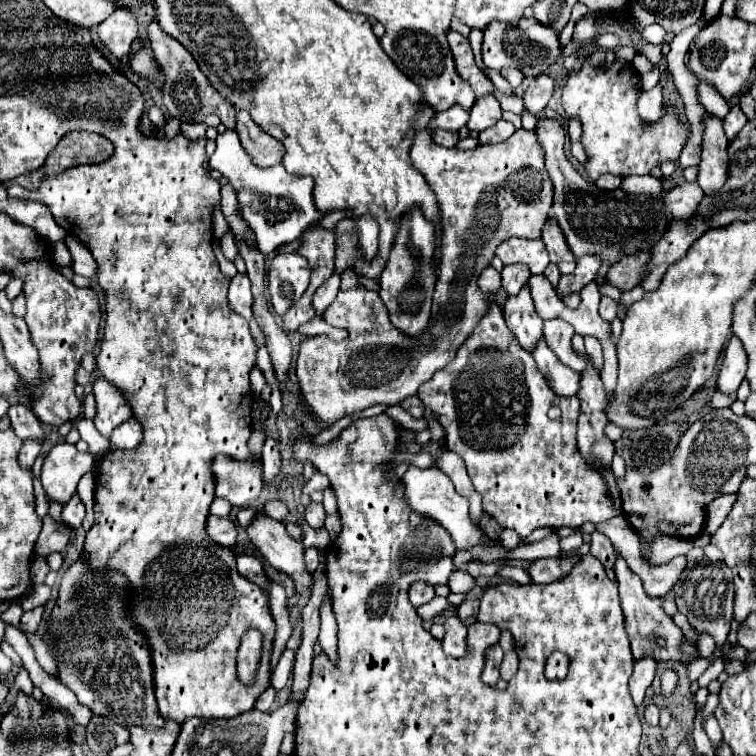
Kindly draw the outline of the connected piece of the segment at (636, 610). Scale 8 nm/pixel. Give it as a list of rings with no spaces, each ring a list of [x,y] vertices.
[[[620,555],[616,557],[614,573],[616,573],[618,587],[620,587],[620,605],[622,605],[626,633],[628,633],[628,639],[630,639],[630,645],[632,645],[634,659],[654,657],[656,661],[674,661],[674,663],[678,661],[680,665],[688,667],[688,663],[694,657],[682,653],[682,643],[686,643],[686,637],[684,637],[682,629],[662,611],[660,599],[650,599],[644,593],[642,581],[638,579],[638,575],[634,575],[634,571],[630,571],[630,567],[626,565],[626,561]]]

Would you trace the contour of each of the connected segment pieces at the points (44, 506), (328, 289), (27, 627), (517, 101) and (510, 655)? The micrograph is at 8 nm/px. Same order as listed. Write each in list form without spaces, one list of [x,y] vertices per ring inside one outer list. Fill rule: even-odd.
[[[39,478],[33,480],[34,496],[35,496],[35,511],[42,519],[49,512],[50,502],[42,487]]]
[[[332,275],[324,285],[318,287],[318,291],[314,293],[314,299],[312,299],[312,305],[314,305],[314,311],[318,315],[322,315],[336,299],[336,293],[340,289],[340,277],[338,275]]]
[[[38,605],[32,611],[26,611],[22,615],[22,629],[24,631],[36,631],[38,625],[40,625],[40,621],[42,621],[42,613],[44,613],[44,605]]]
[[[494,89],[492,95],[500,101],[502,111],[509,111],[518,115],[524,112],[523,99],[521,97],[516,97],[516,95],[504,95],[500,89]]]
[[[510,649],[510,651],[504,655],[502,667],[500,667],[500,677],[506,679],[506,681],[510,681],[510,679],[516,675],[516,671],[518,671],[518,661],[520,661],[520,659],[518,659],[516,651]]]

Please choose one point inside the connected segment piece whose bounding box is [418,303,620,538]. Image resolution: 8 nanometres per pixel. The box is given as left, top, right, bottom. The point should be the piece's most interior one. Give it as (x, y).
(517, 437)

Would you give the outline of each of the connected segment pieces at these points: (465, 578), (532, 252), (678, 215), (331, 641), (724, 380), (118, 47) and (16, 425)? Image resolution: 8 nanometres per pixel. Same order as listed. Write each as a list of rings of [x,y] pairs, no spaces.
[[[452,571],[450,575],[450,591],[456,593],[456,591],[472,591],[476,587],[476,579],[464,571]]]
[[[512,237],[512,239],[498,245],[496,255],[502,259],[504,265],[526,263],[532,273],[542,273],[546,269],[546,265],[550,263],[546,247],[540,239],[528,241],[528,239]]]
[[[682,183],[680,187],[666,191],[664,207],[674,219],[688,219],[696,211],[702,195],[704,191],[696,183]]]
[[[326,599],[326,603],[322,605],[322,625],[318,641],[322,649],[328,653],[328,659],[336,661],[336,619],[330,607],[330,599]]]
[[[732,337],[724,349],[724,361],[718,371],[716,389],[726,395],[736,393],[746,375],[746,367],[748,367],[748,355],[742,347],[742,341],[738,337]]]
[[[116,7],[114,15],[102,21],[96,31],[98,37],[104,41],[106,49],[118,59],[122,59],[128,53],[130,45],[140,39],[136,11],[130,7]]]
[[[12,405],[8,409],[8,417],[12,421],[12,429],[14,433],[26,441],[26,439],[38,439],[40,443],[44,443],[44,429],[40,427],[40,421],[36,419],[36,415],[24,407],[24,405]]]

